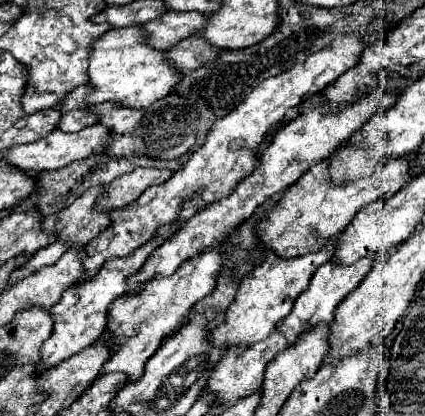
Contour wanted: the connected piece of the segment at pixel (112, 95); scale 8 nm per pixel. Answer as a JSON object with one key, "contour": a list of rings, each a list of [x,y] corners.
{"contour":[[[139,27],[109,29],[105,35],[91,43],[89,51],[89,87],[91,93],[85,97],[87,105],[113,101],[123,107],[149,107],[153,101],[163,99],[171,93],[181,73],[175,71],[165,59],[163,51],[145,47],[143,31]]]}

